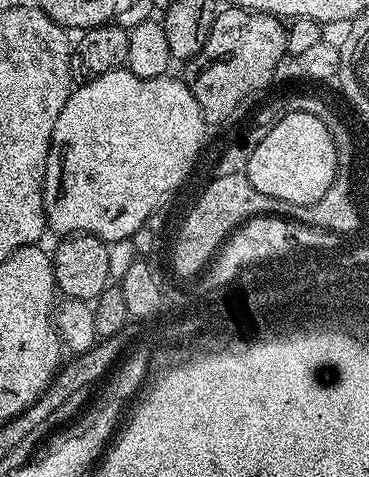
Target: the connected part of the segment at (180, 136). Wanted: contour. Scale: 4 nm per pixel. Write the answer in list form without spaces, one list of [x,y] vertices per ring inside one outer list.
[[[122,67],[109,74],[101,74],[87,84],[78,85],[72,91],[65,106],[61,106],[61,114],[57,114],[57,126],[53,126],[53,138],[43,183],[43,205],[47,215],[47,226],[52,233],[60,232],[60,237],[63,238],[80,234],[96,236],[98,240],[104,242],[130,240],[149,218],[157,204],[161,202],[165,191],[187,172],[188,165],[191,164],[191,159],[195,156],[196,145],[199,145],[200,137],[208,134],[209,128],[201,114],[201,106],[197,106],[197,98],[193,98],[190,87],[184,81],[182,84],[181,81],[174,80],[173,77],[174,75],[168,74],[157,78],[137,78],[137,74],[128,72],[126,67]]]

